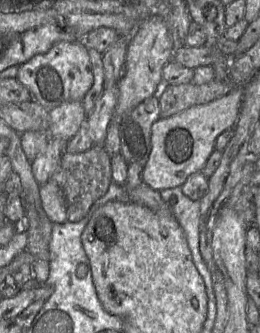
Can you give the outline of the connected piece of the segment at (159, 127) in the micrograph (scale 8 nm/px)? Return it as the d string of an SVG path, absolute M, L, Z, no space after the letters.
M235 87L229 94L209 103L192 106L168 118L159 118L151 130L151 152L143 166L144 184L160 192L181 187L191 174L201 171L215 150L217 137L235 127L243 97L244 89Z

